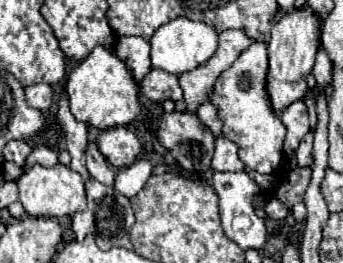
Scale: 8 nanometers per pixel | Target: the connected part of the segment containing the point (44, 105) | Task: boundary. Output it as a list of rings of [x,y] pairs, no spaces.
[[[45,83],[31,85],[25,89],[25,99],[27,99],[29,107],[39,109],[39,111],[47,111],[51,107],[51,101],[53,101],[53,91]]]

